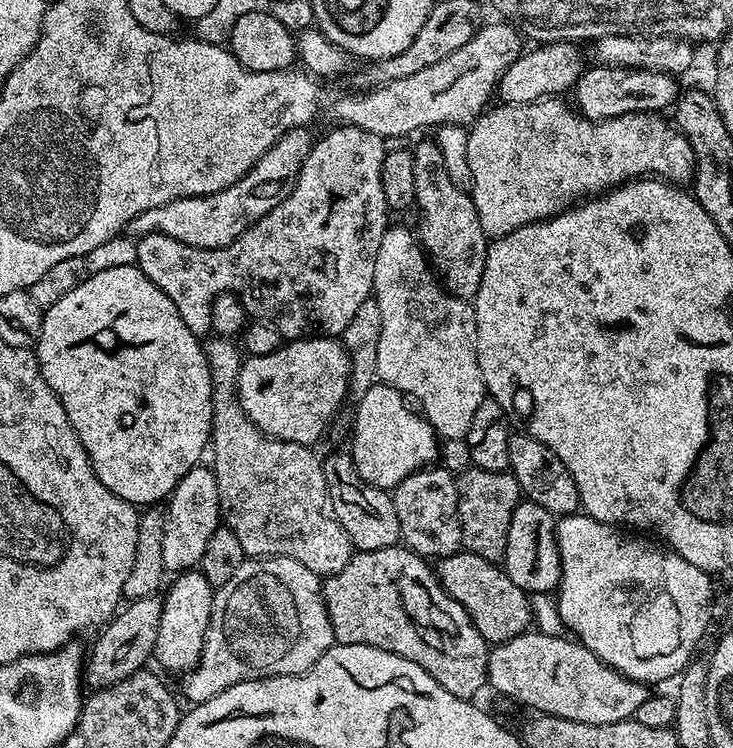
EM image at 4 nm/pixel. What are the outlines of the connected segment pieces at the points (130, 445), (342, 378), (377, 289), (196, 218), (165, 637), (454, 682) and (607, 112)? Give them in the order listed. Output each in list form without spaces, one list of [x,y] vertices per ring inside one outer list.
[[[135,264],[93,272],[81,284],[74,286],[74,290],[66,294],[66,298],[45,308],[42,334],[34,351],[36,360],[40,363],[42,378],[46,378],[50,390],[54,390],[58,402],[62,402],[62,410],[66,410],[66,418],[78,434],[88,461],[92,463],[94,474],[100,479],[102,486],[106,486],[106,490],[118,494],[118,498],[122,498],[127,504],[154,506],[167,501],[180,479],[201,463],[200,455],[203,452],[205,455],[212,435],[212,375],[204,357],[204,349],[201,341],[186,326],[186,322],[182,322],[178,306],[174,306],[174,302],[170,302],[170,298],[166,298],[166,294],[162,294],[162,290],[158,290],[158,286],[154,286],[154,282],[150,282],[150,278],[146,278],[146,274],[142,274],[142,270]]]
[[[315,335],[311,338],[292,338],[281,344],[280,348],[274,350],[270,354],[262,354],[261,356],[249,355],[247,359],[240,365],[240,373],[238,374],[238,382],[236,383],[236,400],[242,406],[242,410],[248,416],[248,420],[254,426],[260,429],[266,436],[272,436],[276,440],[285,440],[286,442],[294,442],[295,444],[307,444],[316,446],[320,440],[320,435],[328,428],[328,423],[336,416],[336,411],[344,404],[344,399],[349,399],[348,379],[352,373],[352,367],[348,361],[348,351],[344,349],[343,343],[336,338],[325,338]]]
[[[400,224],[389,226],[382,234],[382,246],[378,246],[378,254],[374,258],[372,290],[378,302],[378,310],[382,310],[382,335],[378,338],[376,375],[383,383],[421,404],[419,407],[422,415],[437,437],[463,441],[470,430],[470,422],[474,422],[474,413],[486,399],[484,379],[476,353],[476,310],[469,301],[453,296],[440,283],[433,269],[426,266],[423,251],[406,253],[400,264],[400,235],[403,232],[404,228]]]
[[[304,126],[281,131],[270,150],[266,150],[266,154],[262,154],[262,158],[258,158],[258,162],[254,162],[249,172],[238,178],[238,182],[205,196],[174,198],[162,206],[154,206],[129,222],[127,235],[139,238],[157,232],[178,242],[186,242],[186,246],[230,247],[246,229],[257,224],[266,214],[270,214],[270,210],[274,210],[274,206],[281,204],[294,190],[304,159],[314,143],[314,136],[308,131]]]
[[[189,570],[179,573],[172,585],[167,585],[162,599],[162,622],[158,626],[158,642],[154,653],[155,663],[160,663],[168,672],[187,674],[200,661],[200,651],[204,645],[204,635],[212,613],[212,585],[204,573],[199,570]]]
[[[407,546],[386,550],[356,552],[338,570],[338,574],[323,581],[324,605],[330,618],[332,634],[337,644],[365,644],[386,650],[422,666],[442,690],[463,700],[476,698],[488,684],[488,654],[490,645],[474,626],[468,611],[440,584],[433,565]]]
[[[607,66],[589,67],[576,79],[574,95],[575,107],[578,109],[581,116],[587,120],[609,120],[615,116],[625,116],[630,112],[645,112],[664,110],[667,106],[675,105],[678,97],[681,95],[682,88],[676,85],[677,77],[667,70],[657,70],[652,66],[642,68],[609,68]]]

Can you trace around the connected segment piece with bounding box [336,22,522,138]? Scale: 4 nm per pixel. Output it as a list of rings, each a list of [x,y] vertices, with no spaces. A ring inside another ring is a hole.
[[[500,22],[504,24],[488,24],[485,26],[477,27],[476,33],[470,38],[470,42],[466,42],[466,46],[462,46],[458,50],[454,50],[452,54],[447,56],[446,58],[442,58],[442,62],[434,62],[434,66],[426,66],[426,70],[418,70],[418,74],[410,74],[410,78],[398,78],[394,82],[390,82],[389,84],[381,84],[371,90],[365,91],[363,94],[356,94],[360,96],[344,96],[340,101],[336,104],[336,116],[337,121],[343,122],[345,125],[354,127],[354,128],[362,128],[366,130],[370,130],[374,134],[378,134],[379,136],[385,138],[395,138],[400,136],[407,136],[409,134],[414,133],[415,128],[428,128],[431,126],[439,126],[444,124],[458,124],[463,126],[471,126],[475,122],[476,119],[480,116],[480,113],[485,111],[489,107],[490,101],[488,99],[491,96],[494,96],[494,93],[497,91],[500,75],[509,68],[509,66],[516,61],[518,57],[520,57],[520,53],[522,51],[522,45],[520,45],[520,36],[515,32],[514,29],[511,28],[513,25],[508,22]]]

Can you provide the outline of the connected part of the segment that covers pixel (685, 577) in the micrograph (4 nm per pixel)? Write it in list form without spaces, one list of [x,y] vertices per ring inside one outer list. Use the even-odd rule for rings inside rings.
[[[573,514],[559,517],[556,541],[562,566],[558,603],[565,629],[615,672],[621,672],[645,686],[660,684],[671,676],[679,677],[694,656],[692,647],[703,638],[708,628],[713,577],[698,570],[698,566],[690,566],[690,562],[677,552],[651,539],[598,522],[592,516]]]

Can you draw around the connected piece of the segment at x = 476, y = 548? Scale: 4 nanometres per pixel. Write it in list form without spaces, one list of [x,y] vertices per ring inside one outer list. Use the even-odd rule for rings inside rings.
[[[468,466],[464,473],[456,476],[458,490],[458,518],[460,519],[460,543],[463,551],[478,554],[478,558],[486,558],[493,562],[503,561],[506,554],[506,534],[510,534],[510,518],[514,518],[514,510],[520,505],[522,493],[518,482],[511,471],[495,472]]]

